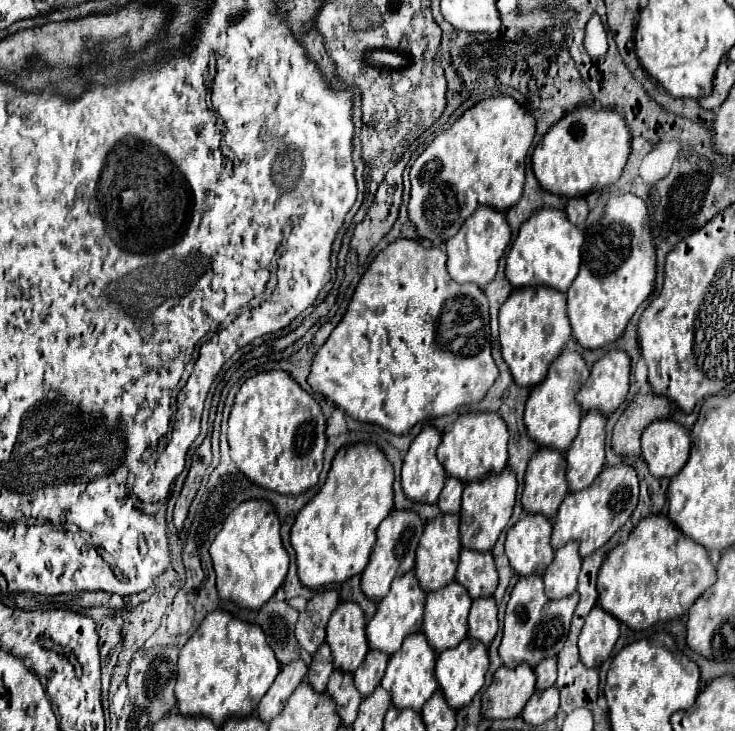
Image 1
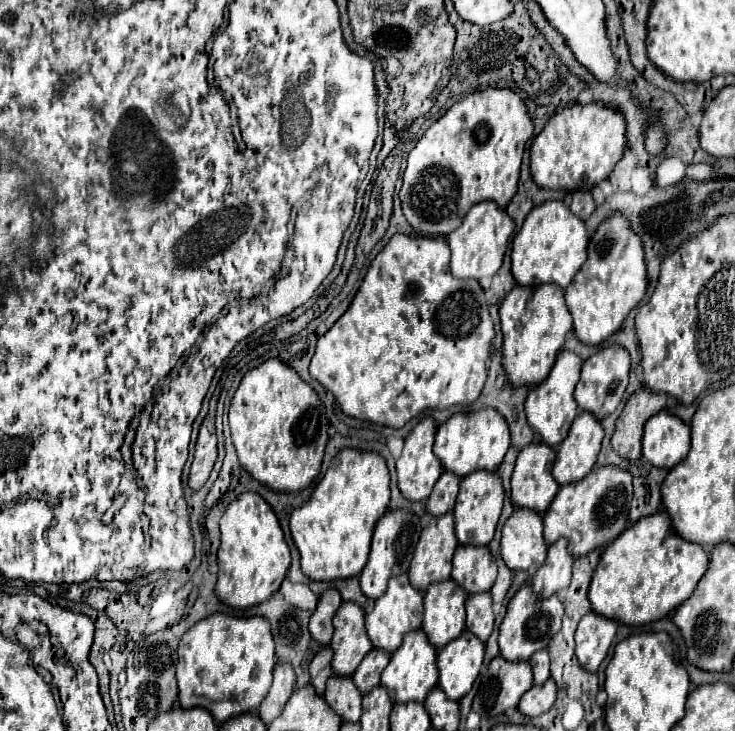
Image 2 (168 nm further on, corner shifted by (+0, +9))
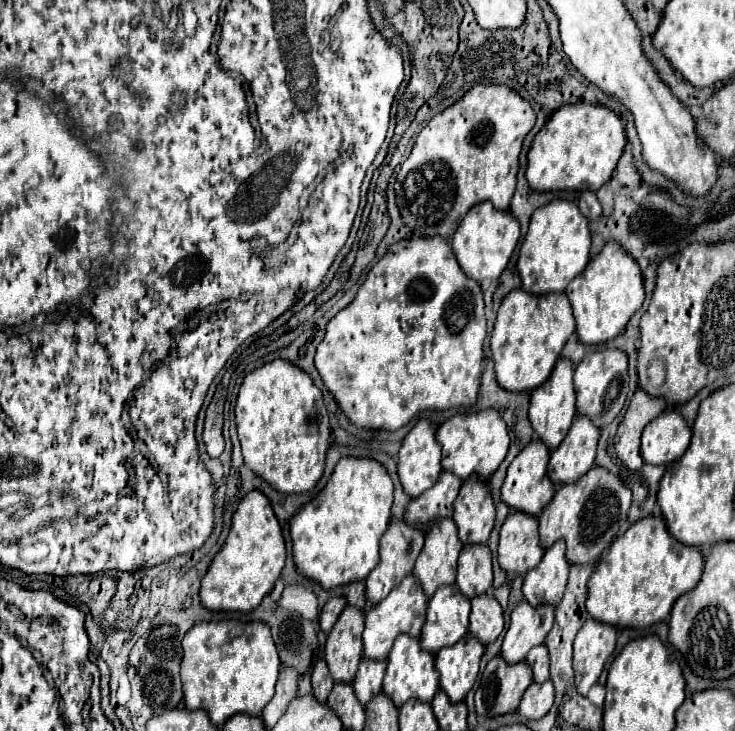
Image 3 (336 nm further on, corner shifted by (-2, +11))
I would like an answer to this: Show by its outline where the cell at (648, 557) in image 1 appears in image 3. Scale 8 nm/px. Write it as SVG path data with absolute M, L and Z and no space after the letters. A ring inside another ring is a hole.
M647 516L631 524L625 534L613 540L607 554L599 558L589 578L587 612L597 622L617 628L647 628L663 622L675 600L697 586L701 570L703 556L699 548L677 542L667 532L663 518Z

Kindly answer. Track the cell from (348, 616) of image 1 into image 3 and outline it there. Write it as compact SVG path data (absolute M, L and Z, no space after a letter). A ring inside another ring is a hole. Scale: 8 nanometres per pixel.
M347 606L329 632L325 644L325 662L335 682L353 682L357 666L363 658L363 626L363 612L355 606Z

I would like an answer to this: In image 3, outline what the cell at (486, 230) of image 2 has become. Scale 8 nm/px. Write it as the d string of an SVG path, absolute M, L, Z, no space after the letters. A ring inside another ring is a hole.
M481 202L475 208L471 208L471 212L467 212L451 244L463 272L473 280L483 282L483 280L497 280L501 276L519 242L519 236L521 236L521 226L511 212L507 210L499 212L493 208L493 204Z

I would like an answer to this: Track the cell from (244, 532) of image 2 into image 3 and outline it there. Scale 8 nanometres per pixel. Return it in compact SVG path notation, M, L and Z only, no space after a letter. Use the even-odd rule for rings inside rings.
M253 490L239 502L227 542L217 552L201 580L201 604L207 610L251 612L273 590L283 566L285 542L281 536L281 526L271 510L269 500L259 490Z

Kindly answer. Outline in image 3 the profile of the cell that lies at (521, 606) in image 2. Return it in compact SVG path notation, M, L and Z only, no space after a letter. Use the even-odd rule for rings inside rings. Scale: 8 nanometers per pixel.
M523 600L511 612L511 624L503 638L501 656L509 664L525 660L527 652L533 646L545 642L545 636L549 634L551 626L553 626L553 606L531 608L529 602Z

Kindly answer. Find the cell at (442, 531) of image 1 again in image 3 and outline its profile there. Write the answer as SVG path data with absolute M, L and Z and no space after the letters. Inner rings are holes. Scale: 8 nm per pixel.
M451 518L441 520L427 532L425 546L413 568L413 576L421 582L427 598L431 598L439 586L455 582L461 548L463 544L457 538L457 526Z

